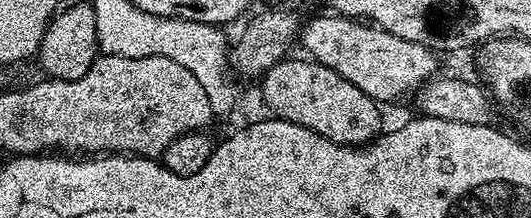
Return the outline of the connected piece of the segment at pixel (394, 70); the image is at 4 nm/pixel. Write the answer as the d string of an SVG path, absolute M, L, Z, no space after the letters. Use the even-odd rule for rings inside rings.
M339 16L327 17L303 23L298 35L299 45L304 45L303 53L309 59L338 72L350 80L350 84L362 88L362 92L366 92L366 96L373 98L377 104L392 102L411 90L412 93L419 91L437 73L437 55L429 47L394 36L375 24Z

